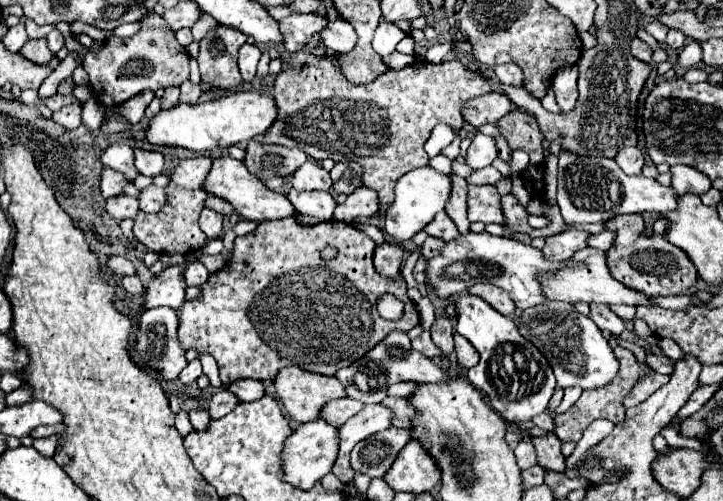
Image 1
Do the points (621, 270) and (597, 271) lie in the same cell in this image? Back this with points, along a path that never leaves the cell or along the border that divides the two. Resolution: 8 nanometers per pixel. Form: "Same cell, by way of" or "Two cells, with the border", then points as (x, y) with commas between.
Two cells, with the border (606, 252), (607, 267), (609, 267), (611, 277), (625, 285), (625, 287), (639, 291), (639, 293), (645, 294), (648, 297)

